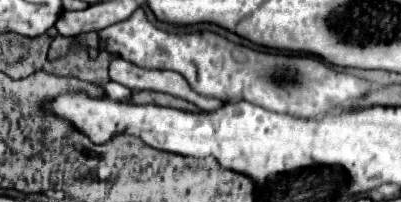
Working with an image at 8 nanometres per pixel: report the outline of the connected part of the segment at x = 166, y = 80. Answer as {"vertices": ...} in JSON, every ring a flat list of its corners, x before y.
{"vertices":[[115,58,109,66,109,76,111,76,113,82,119,82,133,92,155,90,155,92,173,94,173,96,179,96,187,102,193,102,195,106,199,106,205,112,211,112,211,110,217,110,217,108,223,106,223,102,217,100,217,98,197,94,185,82,185,78,181,74,171,72,171,70,147,70,147,68,133,66,123,58]]}

